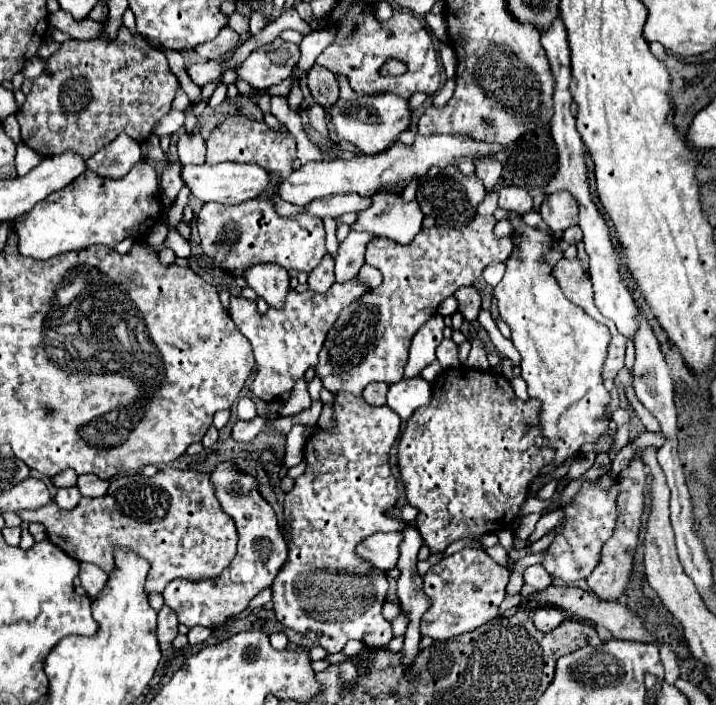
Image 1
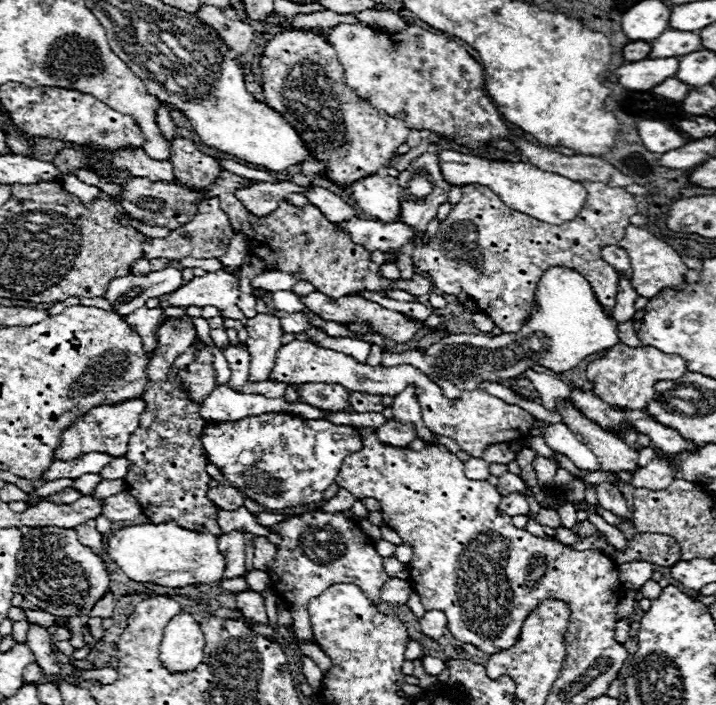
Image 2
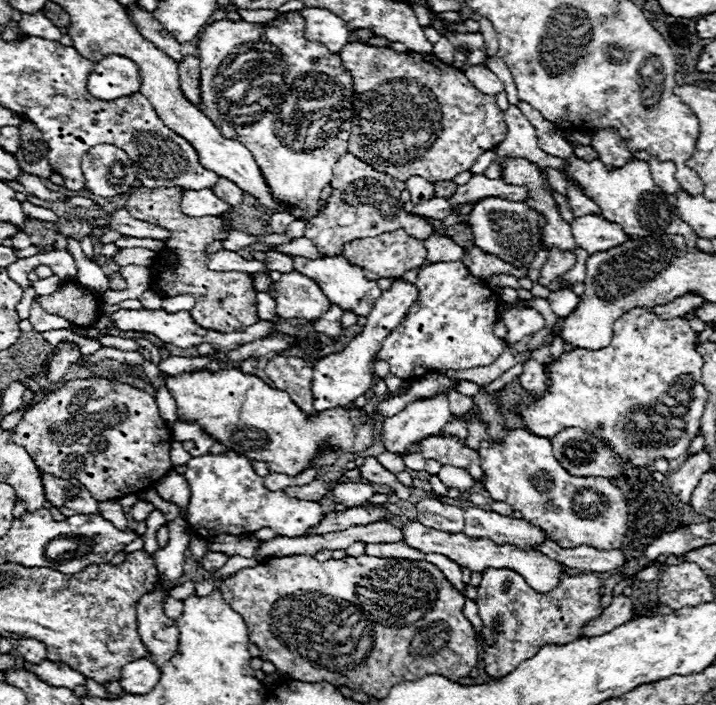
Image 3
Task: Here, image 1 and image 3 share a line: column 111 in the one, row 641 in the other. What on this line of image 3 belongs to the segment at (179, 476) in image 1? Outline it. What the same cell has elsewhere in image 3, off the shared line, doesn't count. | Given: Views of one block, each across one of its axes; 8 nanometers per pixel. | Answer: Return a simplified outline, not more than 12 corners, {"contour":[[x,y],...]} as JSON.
{"contour":[[508,568],[478,586],[482,662],[502,678],[598,618],[600,580],[538,594]]}

